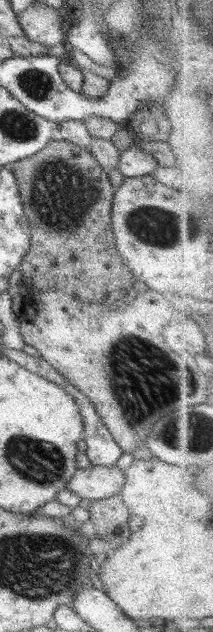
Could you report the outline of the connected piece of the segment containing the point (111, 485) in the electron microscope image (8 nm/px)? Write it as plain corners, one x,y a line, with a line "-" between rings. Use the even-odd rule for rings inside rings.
90,466
77,469
72,480
68,481
68,488
80,499
90,501
114,497
126,483
125,471
116,466

